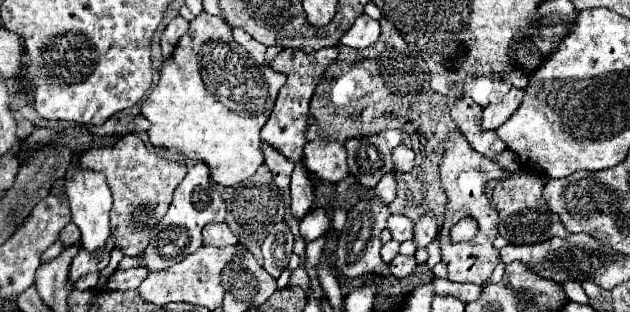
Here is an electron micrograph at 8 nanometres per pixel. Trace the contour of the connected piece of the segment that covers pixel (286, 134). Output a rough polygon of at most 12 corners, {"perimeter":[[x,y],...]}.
{"perimeter":[[337,46],[281,50],[269,66],[287,76],[261,138],[303,158],[309,102]]}

